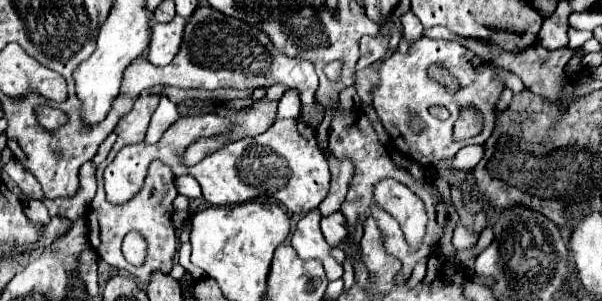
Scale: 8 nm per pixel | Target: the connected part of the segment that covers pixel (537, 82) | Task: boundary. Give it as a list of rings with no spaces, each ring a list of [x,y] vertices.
[[[434,26],[430,29],[425,29],[423,36],[430,39],[458,41],[460,45],[466,47],[469,51],[472,51],[481,59],[484,59],[484,61],[500,65],[500,67],[504,67],[504,69],[508,69],[508,71],[516,73],[516,75],[524,81],[526,89],[530,89],[532,93],[536,93],[536,95],[540,95],[540,97],[550,99],[550,101],[558,99],[558,95],[560,95],[562,83],[564,83],[564,67],[566,67],[566,63],[568,63],[574,55],[580,55],[580,57],[584,57],[584,55],[586,55],[582,47],[580,47],[580,49],[576,49],[576,51],[572,51],[572,49],[568,49],[568,47],[564,47],[564,49],[556,49],[556,51],[548,51],[548,49],[544,49],[542,45],[530,45],[524,53],[516,53],[516,55],[512,55],[512,53],[508,53],[508,55],[506,55],[506,53],[502,53],[502,55],[495,56],[492,55],[492,51],[490,51],[486,42],[477,39],[466,40],[442,26]]]

